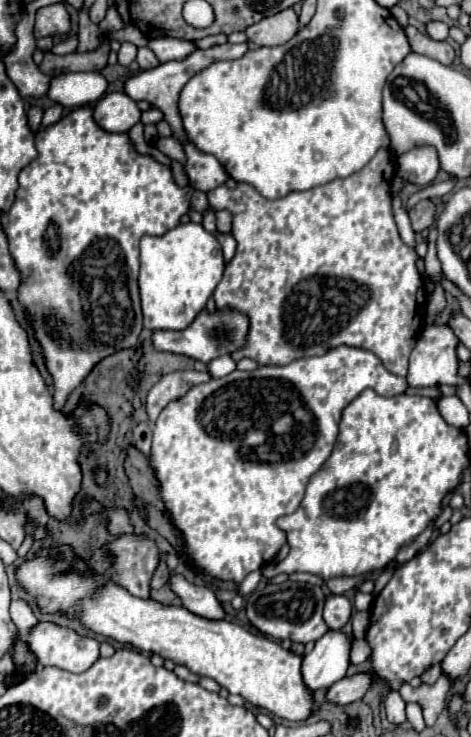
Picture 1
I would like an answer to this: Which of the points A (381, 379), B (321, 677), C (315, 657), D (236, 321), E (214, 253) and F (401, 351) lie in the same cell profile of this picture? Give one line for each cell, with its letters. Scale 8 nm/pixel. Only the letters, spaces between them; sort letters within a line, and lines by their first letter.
A
B C
D
E
F

